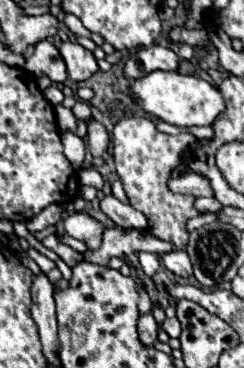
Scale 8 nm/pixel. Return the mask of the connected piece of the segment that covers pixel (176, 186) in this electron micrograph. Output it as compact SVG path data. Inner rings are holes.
M193 172L185 174L185 176L177 176L173 174L167 182L171 192L179 192L179 194L191 194L191 196L213 196L213 190L209 188L209 184L205 184L205 180L201 180L201 176L193 176Z

